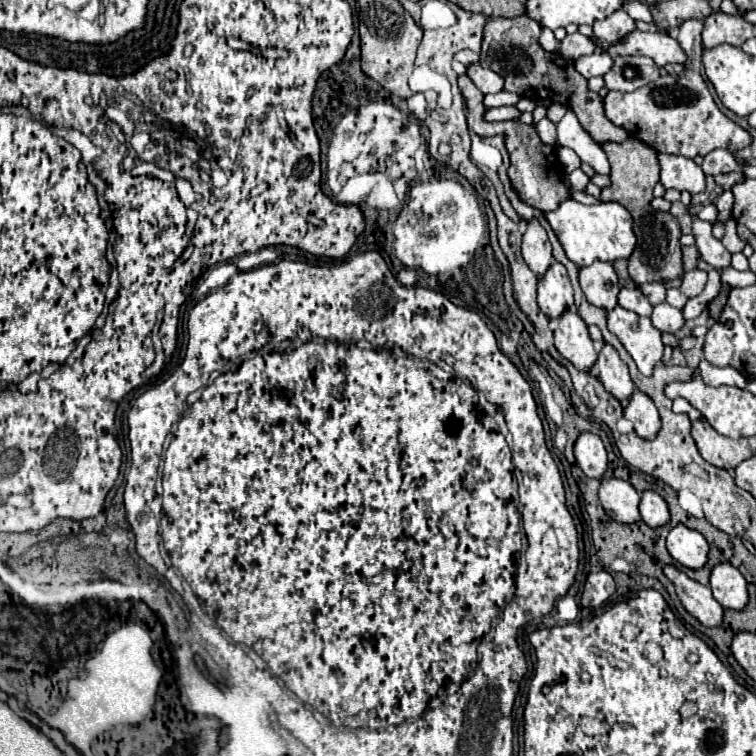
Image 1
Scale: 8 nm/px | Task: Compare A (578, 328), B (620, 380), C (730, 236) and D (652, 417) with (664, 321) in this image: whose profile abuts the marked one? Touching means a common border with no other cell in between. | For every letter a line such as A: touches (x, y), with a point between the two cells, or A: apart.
A: apart
B: apart
C: apart
D: apart

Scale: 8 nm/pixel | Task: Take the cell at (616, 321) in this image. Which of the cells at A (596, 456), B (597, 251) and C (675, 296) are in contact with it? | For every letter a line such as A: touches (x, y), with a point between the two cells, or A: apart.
A: apart
B: apart
C: apart

